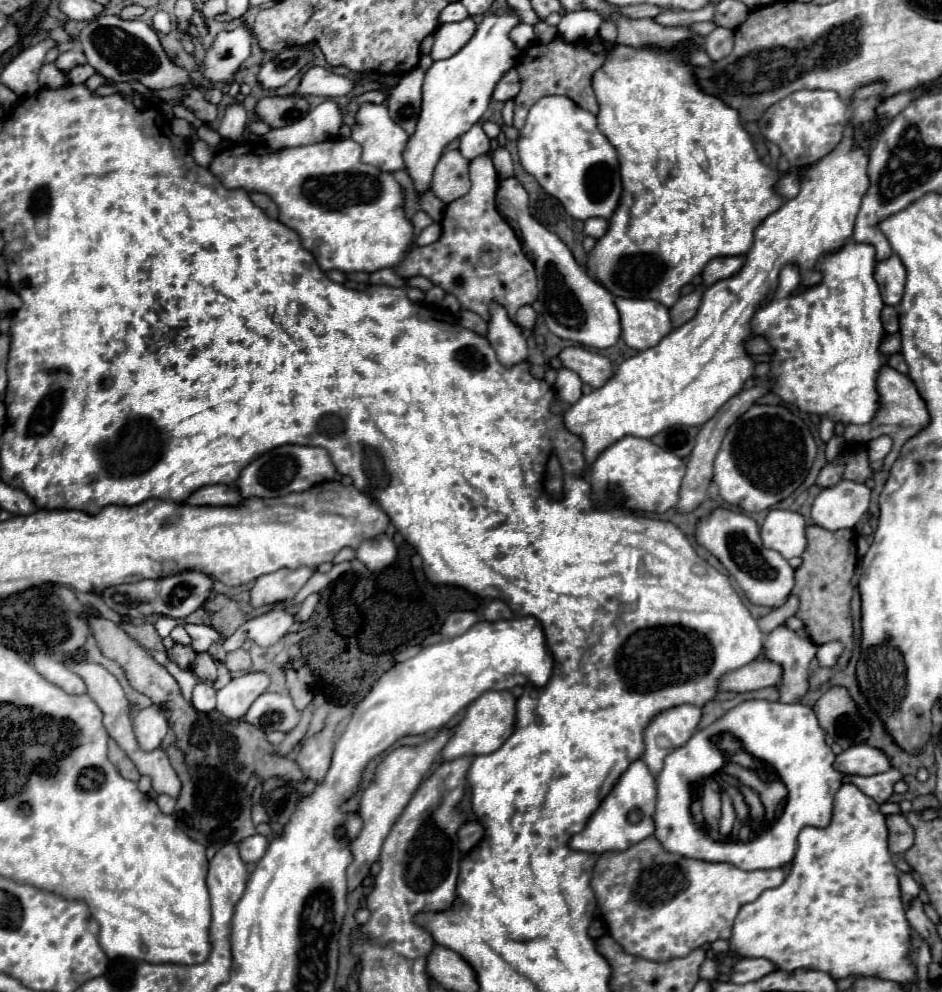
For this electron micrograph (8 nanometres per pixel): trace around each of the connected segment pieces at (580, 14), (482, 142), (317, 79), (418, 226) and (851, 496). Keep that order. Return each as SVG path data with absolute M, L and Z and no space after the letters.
M584 9L584 11L574 11L574 13L564 13L558 25L558 33L564 41L576 43L576 41L596 37L600 23L602 23L602 17L598 11Z
M476 123L468 133L464 133L460 137L460 153L466 159L476 159L480 155L490 155L490 137L484 133L480 123Z
M310 67L298 85L298 89L292 93L294 97L304 97L304 95L320 95L320 97L340 97L348 95L354 87L354 81L348 77L334 75L326 71L324 67Z
M418 211L414 217L412 217L412 225L414 225L414 239L420 235L420 231L428 225L432 225L432 217L424 211Z
M836 483L822 489L812 503L812 521L824 529L856 527L870 505L870 489L864 483Z

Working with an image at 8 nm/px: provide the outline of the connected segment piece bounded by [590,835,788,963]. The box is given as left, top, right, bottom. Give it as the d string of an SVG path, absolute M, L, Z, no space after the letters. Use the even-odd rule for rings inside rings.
M652 835L622 853L604 853L598 857L592 873L592 889L598 899L598 907L614 937L626 953L666 963L668 959L680 959L694 949L714 943L716 939L730 939L734 919L742 905L754 901L762 891L778 887L786 879L786 869L758 869L742 871L730 863L710 863L702 859L688 859L670 851L664 851L660 841Z

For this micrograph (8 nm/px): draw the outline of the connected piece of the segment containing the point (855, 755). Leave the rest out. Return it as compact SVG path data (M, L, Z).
M852 745L836 757L834 767L848 775L868 777L868 775L878 775L878 773L892 769L892 761L884 751L880 751L876 747Z

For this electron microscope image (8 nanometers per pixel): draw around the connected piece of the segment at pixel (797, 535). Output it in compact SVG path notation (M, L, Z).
M774 509L762 525L764 547L778 551L784 559L800 557L806 551L806 519L788 509Z

